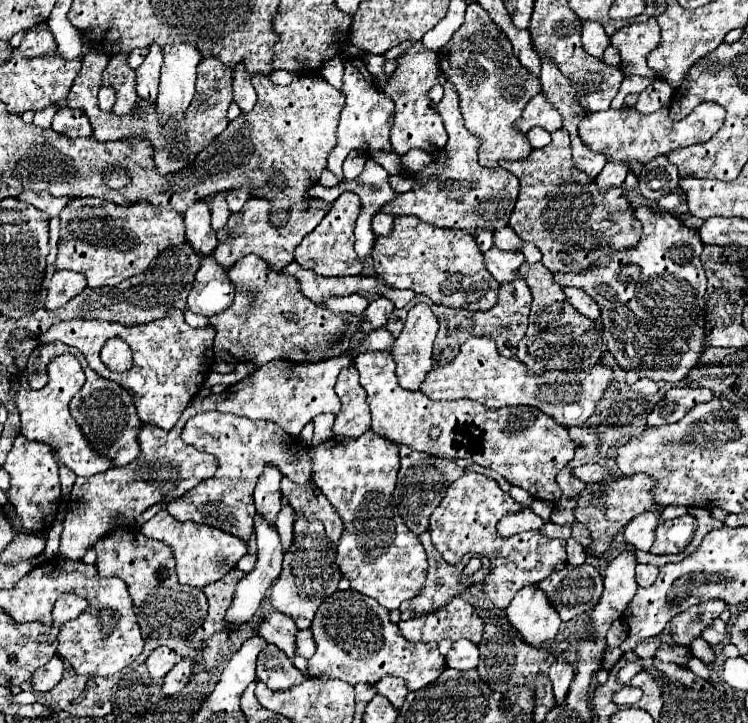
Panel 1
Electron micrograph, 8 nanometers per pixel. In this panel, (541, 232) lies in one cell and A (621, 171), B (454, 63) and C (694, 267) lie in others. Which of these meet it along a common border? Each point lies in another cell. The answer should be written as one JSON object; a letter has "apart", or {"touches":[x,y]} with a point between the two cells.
{"A":{"touches":[605,189]},"B":{"touches":[519,159]},"C":{"touches":[610,252]}}

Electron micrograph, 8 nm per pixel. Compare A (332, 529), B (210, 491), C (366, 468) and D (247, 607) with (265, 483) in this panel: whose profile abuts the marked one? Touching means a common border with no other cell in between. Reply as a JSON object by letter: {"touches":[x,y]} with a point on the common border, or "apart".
{"A":{"touches":[279,488]},"B":{"touches":[255,487]},"C":"apart","D":{"touches":[265,521]}}

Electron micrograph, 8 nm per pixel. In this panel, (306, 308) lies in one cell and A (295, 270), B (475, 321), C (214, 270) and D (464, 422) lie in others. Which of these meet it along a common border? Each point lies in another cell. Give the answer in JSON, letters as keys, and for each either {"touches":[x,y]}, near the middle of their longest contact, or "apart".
{"A":{"touches":[301,291]},"B":{"touches":[389,332]},"C":{"touches":[233,297]},"D":{"touches":[374,350]}}

